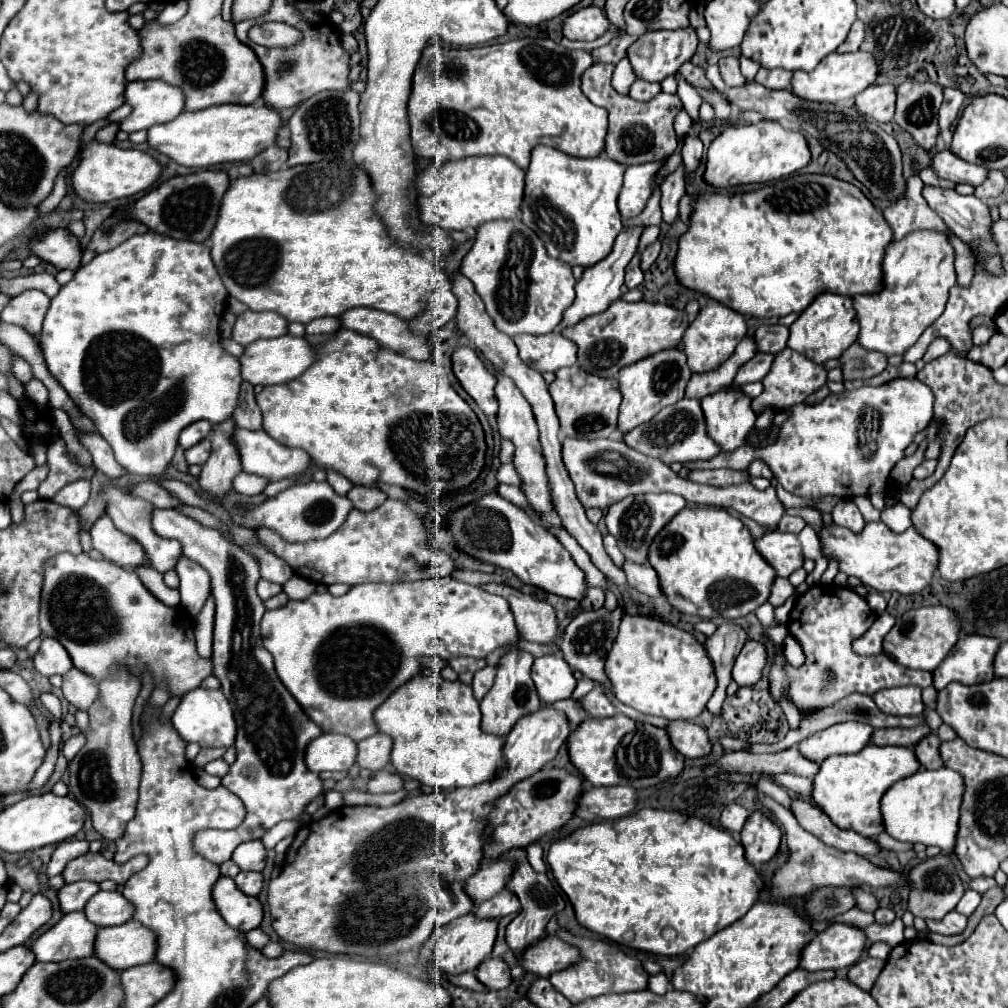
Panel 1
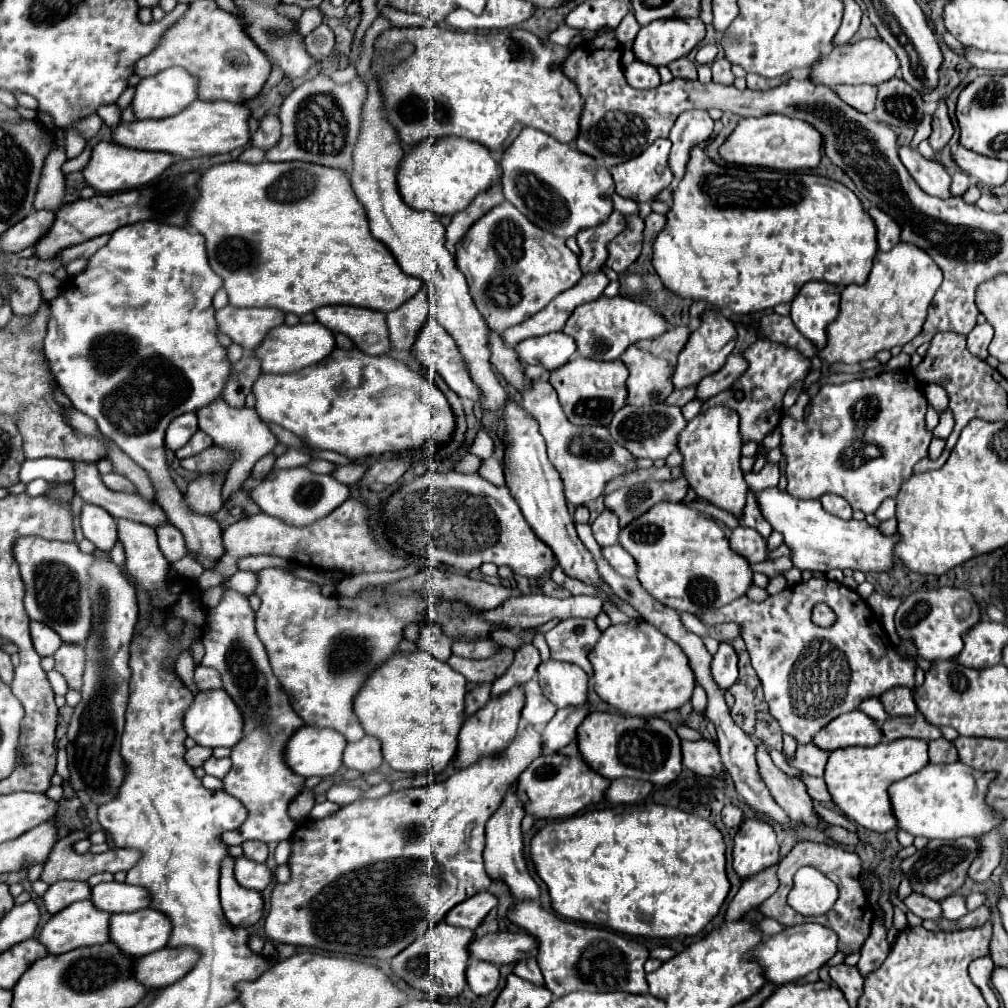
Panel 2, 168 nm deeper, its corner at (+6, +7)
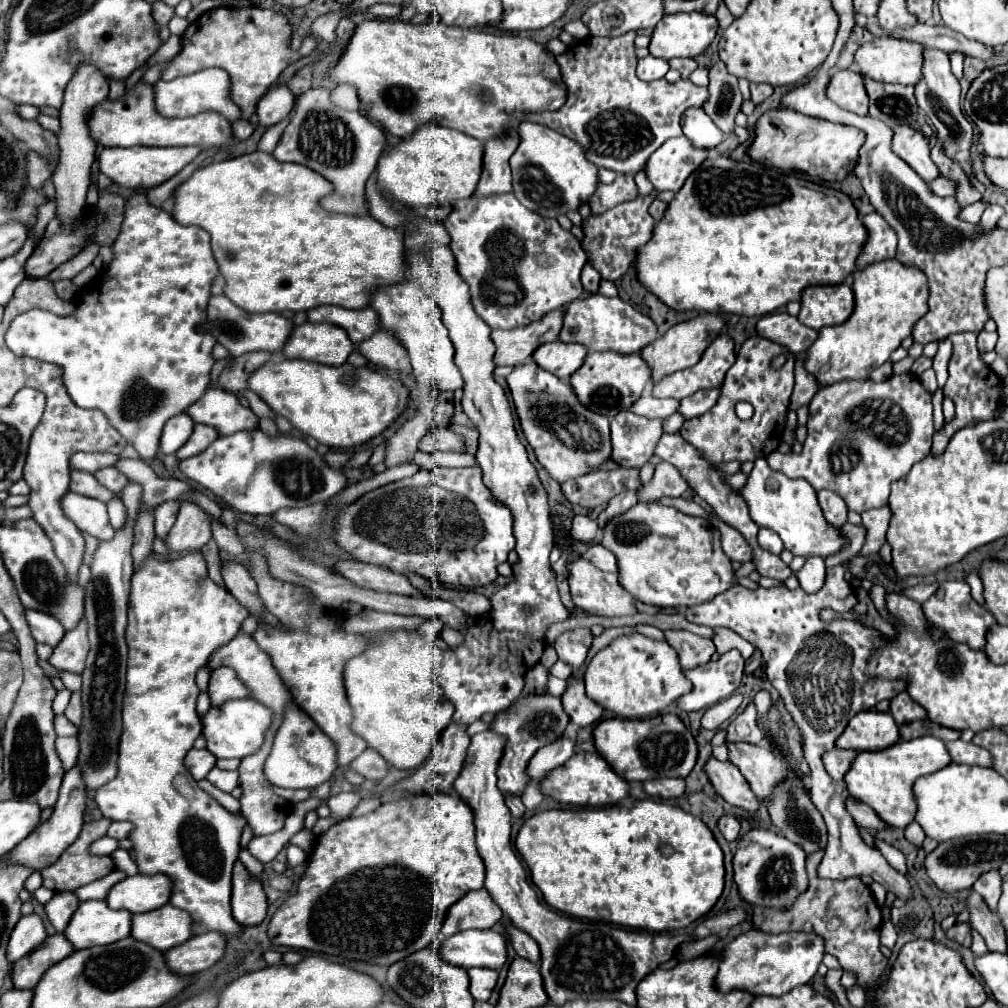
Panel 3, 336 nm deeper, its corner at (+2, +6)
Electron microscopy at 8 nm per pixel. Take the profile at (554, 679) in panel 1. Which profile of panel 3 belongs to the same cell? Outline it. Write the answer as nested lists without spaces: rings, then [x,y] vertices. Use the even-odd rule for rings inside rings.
[[[568,680],[568,690],[564,692],[562,702],[564,702],[564,710],[568,712],[572,724],[580,728],[600,722],[604,714],[602,706],[596,706],[596,702],[586,698],[582,680]]]

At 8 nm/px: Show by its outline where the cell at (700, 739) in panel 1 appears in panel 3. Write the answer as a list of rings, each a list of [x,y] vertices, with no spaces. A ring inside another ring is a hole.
[[[710,758],[704,766],[712,786],[716,792],[730,804],[746,812],[758,810],[758,798],[752,794],[750,784],[742,776],[742,772],[732,762],[718,762],[716,758]]]

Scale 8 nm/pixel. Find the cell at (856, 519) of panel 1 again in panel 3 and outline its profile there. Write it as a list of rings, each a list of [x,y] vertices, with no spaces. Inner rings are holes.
[[[820,490],[818,492],[818,504],[824,512],[824,518],[830,526],[842,526],[846,522],[846,514],[848,514],[848,508],[844,504],[844,500],[834,494],[832,490]]]

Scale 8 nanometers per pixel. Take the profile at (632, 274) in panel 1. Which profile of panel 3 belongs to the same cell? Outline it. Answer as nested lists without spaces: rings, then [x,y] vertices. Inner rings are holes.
[[[654,190],[648,196],[640,196],[632,202],[614,206],[610,210],[606,210],[604,214],[592,214],[590,218],[586,218],[582,222],[582,230],[584,230],[582,248],[588,256],[588,264],[592,264],[604,280],[616,280],[616,278],[624,276],[626,270],[630,268],[630,264],[634,262],[636,248],[642,246],[644,242],[648,242],[648,238],[652,236],[654,220],[648,214],[648,206],[652,204],[652,200],[656,196],[658,196],[658,192]]]

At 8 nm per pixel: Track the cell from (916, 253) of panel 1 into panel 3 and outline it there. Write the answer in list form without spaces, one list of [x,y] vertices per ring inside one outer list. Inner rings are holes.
[[[896,260],[878,262],[862,272],[854,272],[856,306],[852,316],[840,326],[822,328],[816,342],[804,356],[804,368],[820,386],[844,380],[866,380],[868,374],[882,366],[890,354],[912,334],[914,322],[928,308],[928,284],[920,270],[912,270]]]

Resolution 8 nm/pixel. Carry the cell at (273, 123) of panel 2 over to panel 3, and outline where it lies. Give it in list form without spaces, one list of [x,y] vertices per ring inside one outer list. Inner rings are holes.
[[[288,86],[270,88],[258,102],[256,114],[260,118],[260,126],[270,128],[278,124],[282,118],[288,116],[292,106],[294,106],[294,94],[288,90]]]

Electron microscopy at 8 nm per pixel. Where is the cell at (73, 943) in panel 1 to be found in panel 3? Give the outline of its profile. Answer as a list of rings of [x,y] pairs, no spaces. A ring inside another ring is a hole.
[[[88,900],[74,912],[64,936],[74,944],[76,950],[112,944],[120,938],[130,936],[132,912],[112,910],[106,900]]]

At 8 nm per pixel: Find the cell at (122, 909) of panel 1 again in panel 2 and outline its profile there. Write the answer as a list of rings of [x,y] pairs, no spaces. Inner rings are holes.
[[[100,883],[92,889],[92,903],[96,909],[106,911],[106,913],[128,913],[128,911],[138,911],[142,907],[148,907],[150,897],[148,891],[136,885],[128,883]]]

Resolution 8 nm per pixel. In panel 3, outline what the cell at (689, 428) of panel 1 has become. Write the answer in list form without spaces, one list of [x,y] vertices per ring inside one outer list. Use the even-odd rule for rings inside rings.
[[[630,410],[616,414],[610,420],[612,454],[610,460],[622,468],[642,468],[652,456],[652,448],[660,440],[662,420],[648,420]]]

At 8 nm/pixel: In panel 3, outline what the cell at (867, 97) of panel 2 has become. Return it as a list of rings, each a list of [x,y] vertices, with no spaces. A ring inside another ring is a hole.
[[[838,70],[834,76],[830,76],[830,82],[826,86],[826,96],[836,106],[866,116],[868,114],[868,94],[864,90],[860,74],[854,70]]]

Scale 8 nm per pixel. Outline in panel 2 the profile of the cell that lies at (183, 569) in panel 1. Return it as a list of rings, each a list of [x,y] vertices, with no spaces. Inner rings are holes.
[[[172,523],[156,527],[156,533],[158,533],[158,545],[160,545],[160,551],[162,551],[162,555],[168,559],[170,565],[174,565],[176,561],[180,561],[182,557],[188,555],[184,535],[182,535]]]

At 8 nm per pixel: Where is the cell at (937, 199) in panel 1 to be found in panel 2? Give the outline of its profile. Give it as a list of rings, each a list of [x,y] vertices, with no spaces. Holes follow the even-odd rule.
[[[900,147],[900,159],[924,193],[938,199],[954,197],[950,193],[950,175],[946,173],[944,167],[940,167],[938,163],[926,161],[920,153],[910,151],[910,147]]]

